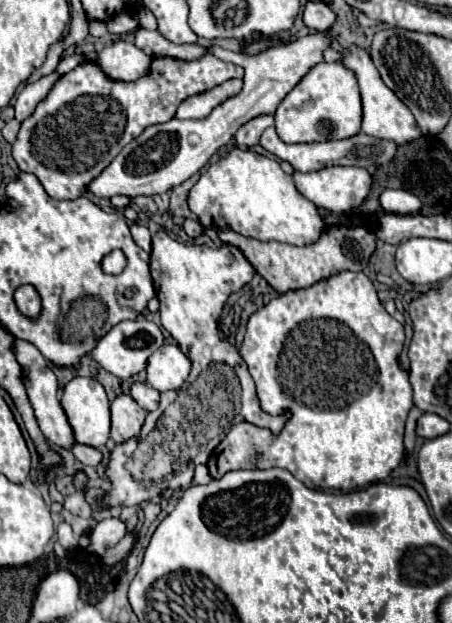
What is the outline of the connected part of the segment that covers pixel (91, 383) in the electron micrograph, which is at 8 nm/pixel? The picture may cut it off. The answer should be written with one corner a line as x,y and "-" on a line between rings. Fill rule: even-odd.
73,378
61,396
61,406
67,414
67,420
73,428
73,436
79,444
87,444
93,448
103,448
109,440
109,400
105,388
95,378

